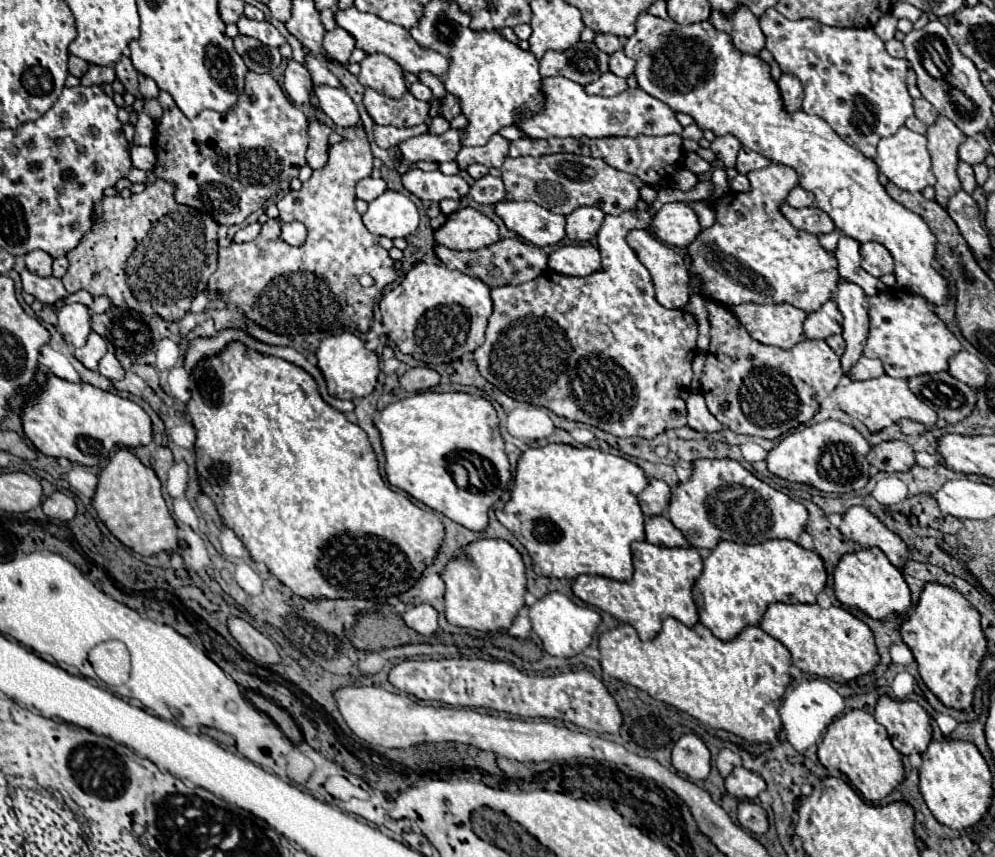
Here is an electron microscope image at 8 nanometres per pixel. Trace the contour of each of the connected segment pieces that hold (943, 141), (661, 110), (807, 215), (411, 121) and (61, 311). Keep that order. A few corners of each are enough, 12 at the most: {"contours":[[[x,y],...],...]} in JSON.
{"contours":[[[944,116],[928,128],[936,202],[960,190],[960,128]],[[544,78],[544,110],[520,110],[528,138],[682,134],[640,88],[590,96]],[[784,202],[796,228],[820,236],[836,230],[832,218],[816,206],[796,210]],[[364,92],[364,106],[380,126],[416,126],[430,104],[402,98]],[[82,304],[58,308],[58,332],[72,348],[90,334],[90,312]]]}

